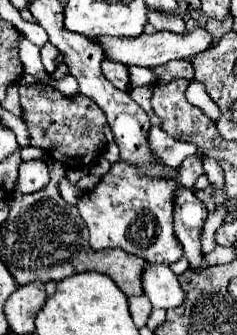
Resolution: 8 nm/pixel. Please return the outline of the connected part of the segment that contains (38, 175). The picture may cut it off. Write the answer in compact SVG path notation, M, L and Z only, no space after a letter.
M30 160L30 162L22 162L18 166L20 176L16 182L16 192L18 194L32 194L42 190L44 186L48 186L50 176L48 176L48 166L42 160Z

